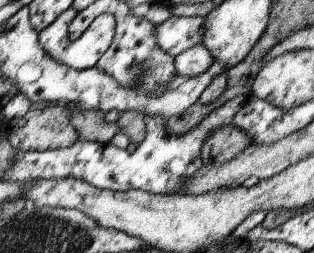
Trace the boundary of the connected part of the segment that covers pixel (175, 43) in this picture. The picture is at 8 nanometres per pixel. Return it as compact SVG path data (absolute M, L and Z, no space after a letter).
M171 16L155 28L155 40L161 50L176 57L192 46L203 42L203 24L205 16L178 17Z

